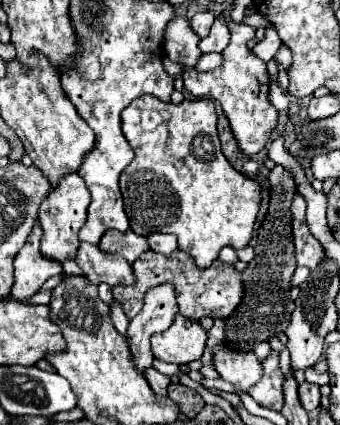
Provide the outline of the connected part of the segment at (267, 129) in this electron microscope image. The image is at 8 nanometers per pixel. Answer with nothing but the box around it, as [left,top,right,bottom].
[184,16,278,158]

